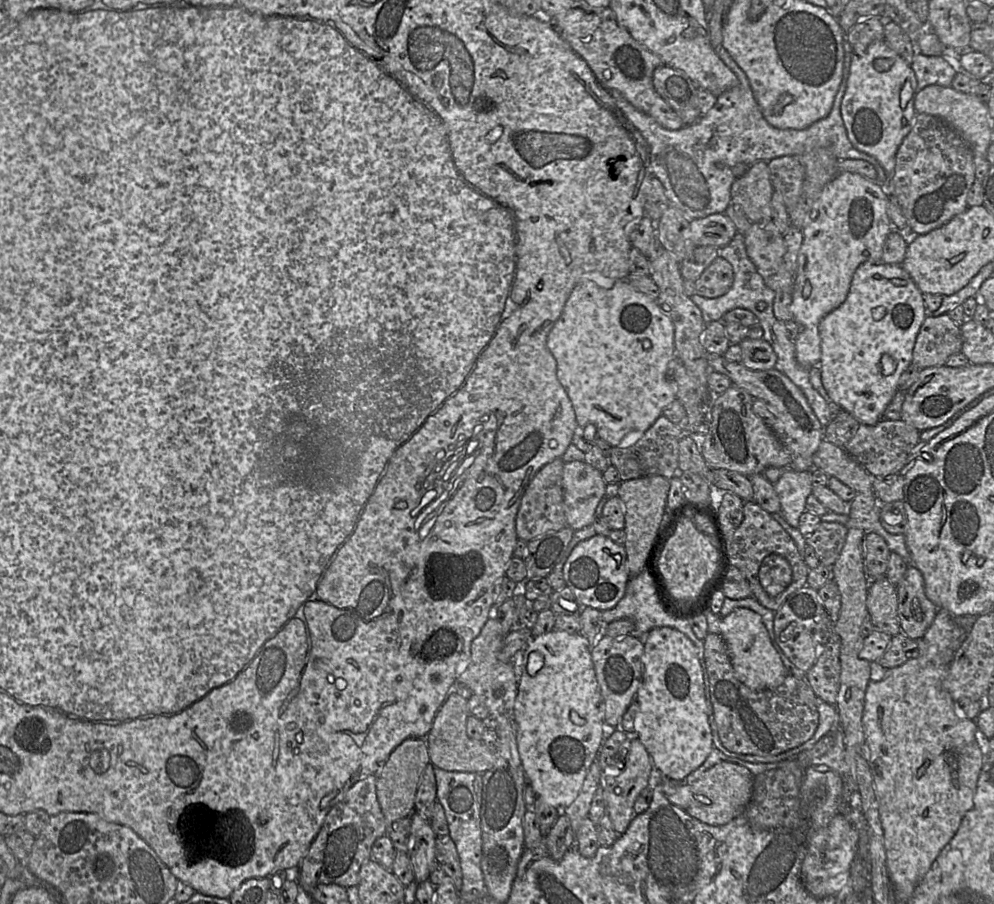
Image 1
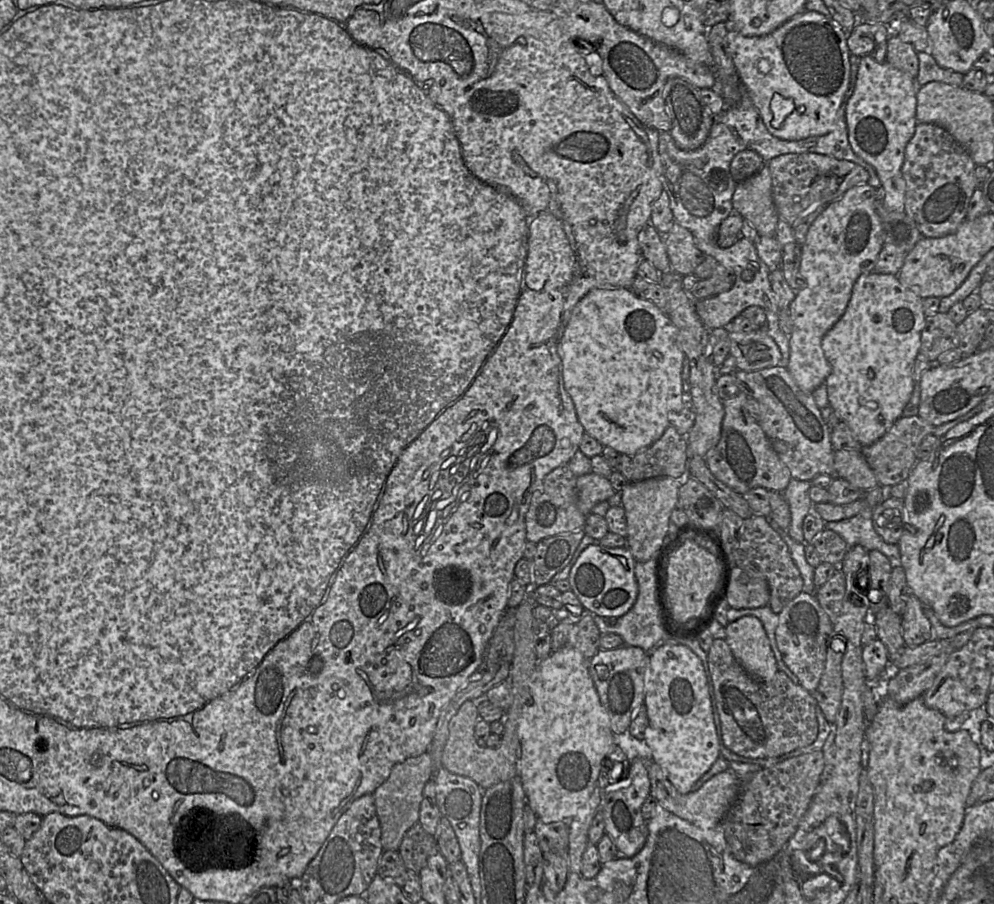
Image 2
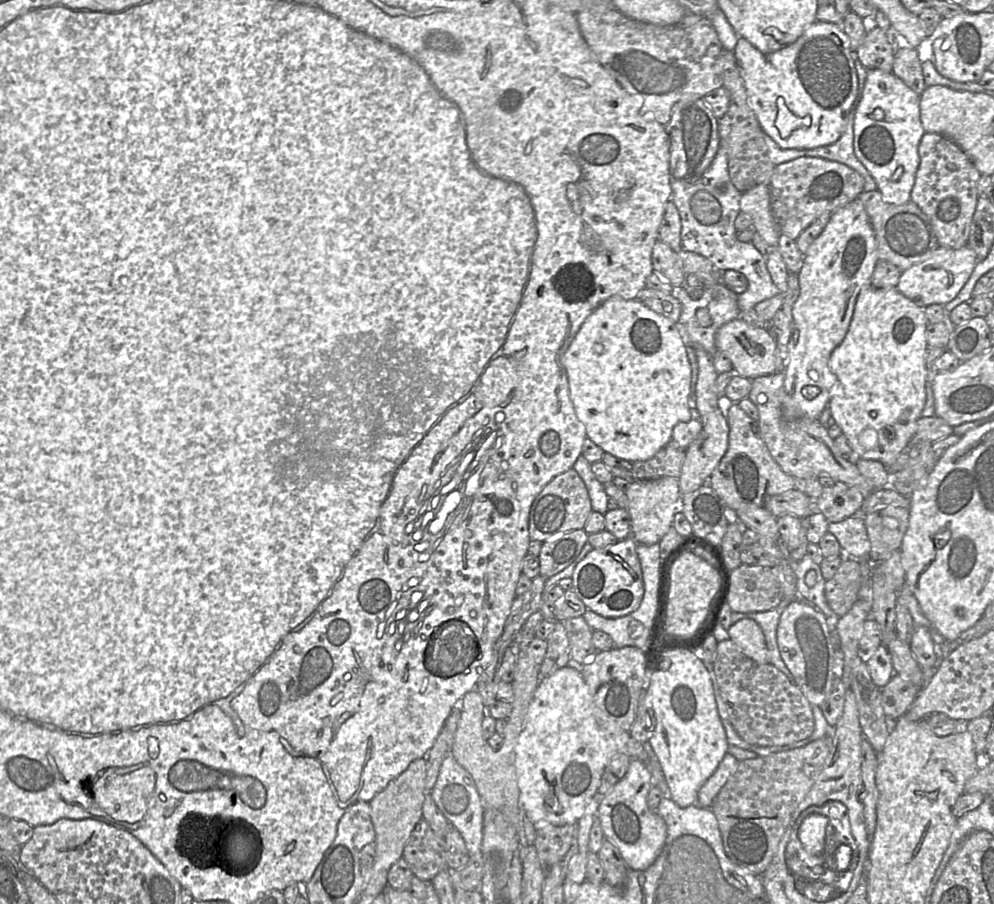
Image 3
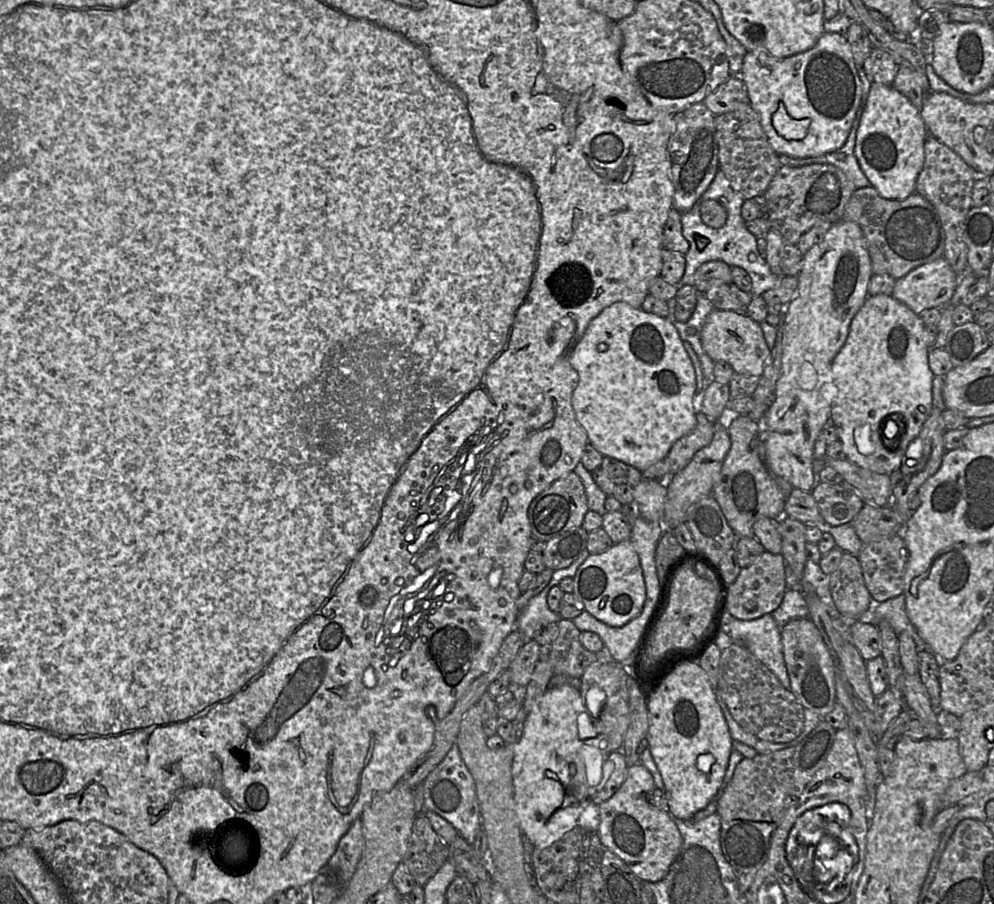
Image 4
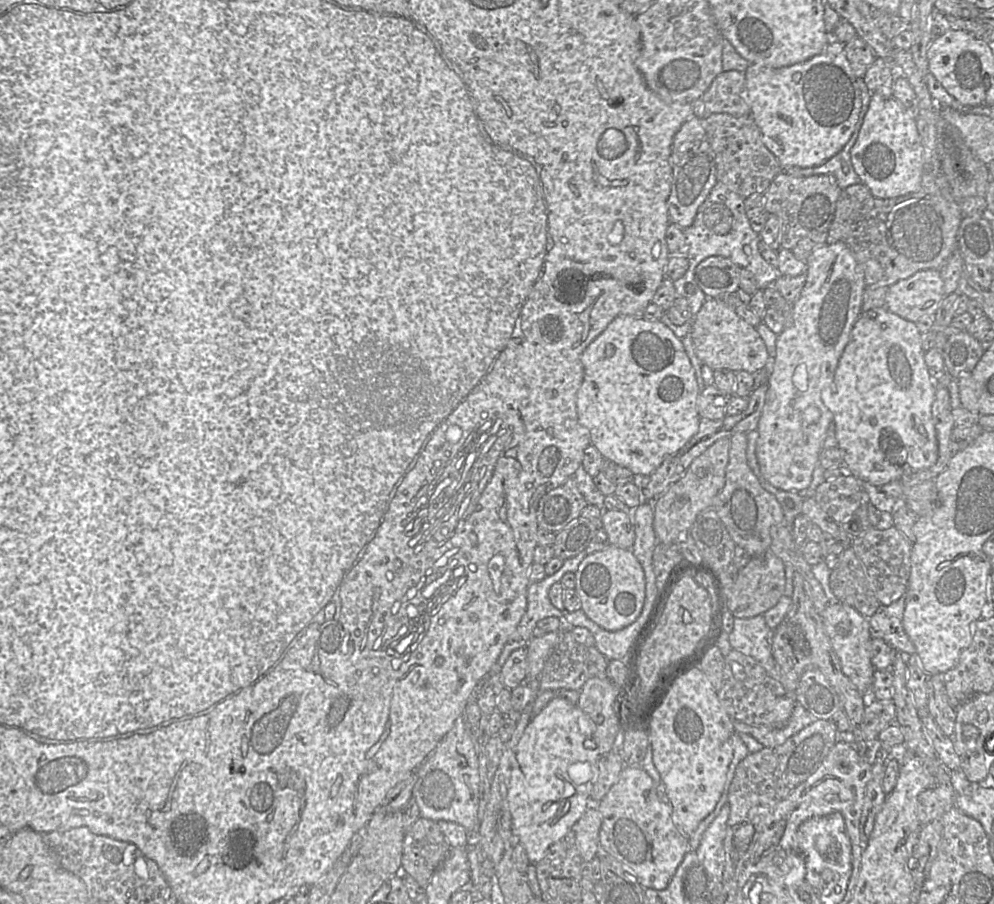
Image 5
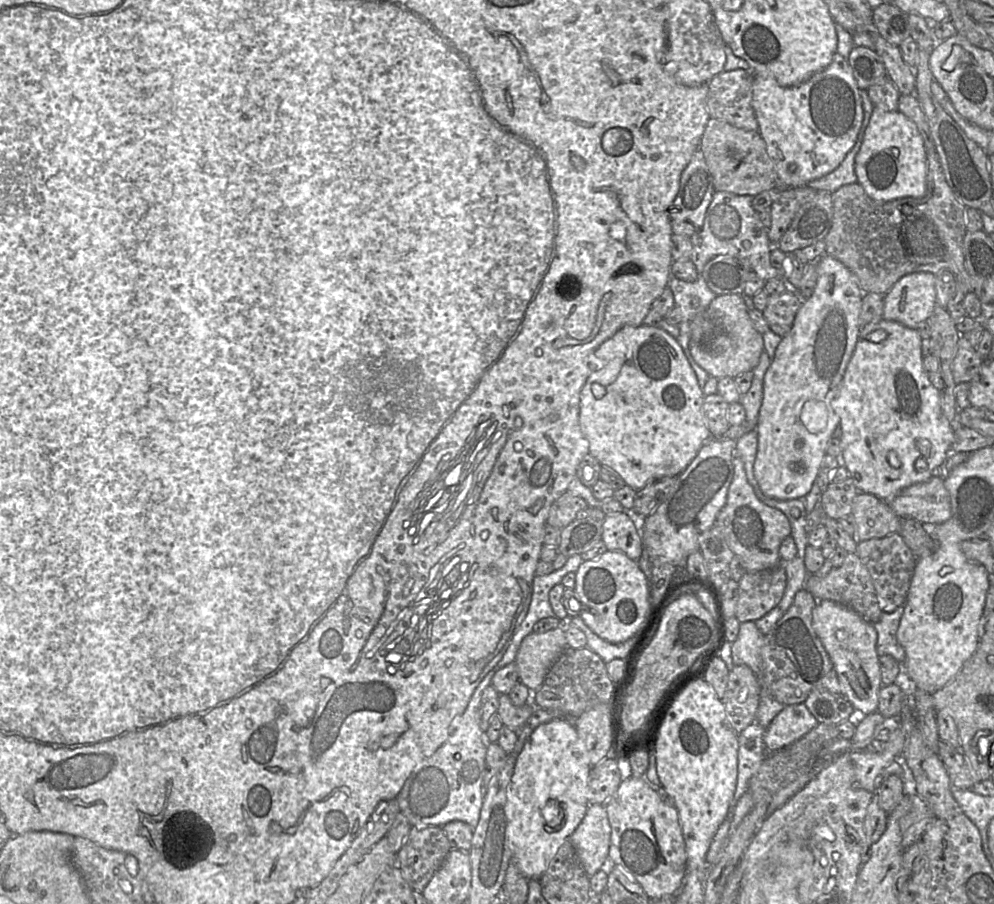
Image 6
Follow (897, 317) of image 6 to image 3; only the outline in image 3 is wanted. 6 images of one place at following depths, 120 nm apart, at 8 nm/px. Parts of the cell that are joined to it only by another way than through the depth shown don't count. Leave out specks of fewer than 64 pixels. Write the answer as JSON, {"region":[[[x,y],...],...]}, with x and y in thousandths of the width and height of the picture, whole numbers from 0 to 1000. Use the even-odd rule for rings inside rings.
{"region":[[[973,271],[966,275],[945,272],[930,289],[908,300],[901,319],[927,340],[937,336],[951,337],[963,327],[983,291],[981,279]]]}

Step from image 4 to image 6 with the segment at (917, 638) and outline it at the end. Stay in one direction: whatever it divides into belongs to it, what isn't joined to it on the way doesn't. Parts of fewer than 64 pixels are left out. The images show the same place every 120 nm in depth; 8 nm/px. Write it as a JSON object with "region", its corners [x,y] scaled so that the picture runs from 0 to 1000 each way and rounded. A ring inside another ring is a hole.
{"region":[[[909,669],[904,670],[896,678],[888,677],[883,688],[878,692],[882,699],[883,726],[895,725],[905,735],[910,731],[910,719],[902,708],[902,697],[909,677]]]}

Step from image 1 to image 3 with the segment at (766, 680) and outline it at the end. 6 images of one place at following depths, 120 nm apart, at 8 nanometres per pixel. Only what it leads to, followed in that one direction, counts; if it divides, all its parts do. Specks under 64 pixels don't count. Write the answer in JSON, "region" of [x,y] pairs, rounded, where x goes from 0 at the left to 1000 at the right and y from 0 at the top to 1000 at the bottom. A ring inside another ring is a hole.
{"region":[[[748,684],[736,690],[731,697],[733,707],[745,720],[763,735],[774,733],[774,722],[770,705],[765,692],[755,684]]]}

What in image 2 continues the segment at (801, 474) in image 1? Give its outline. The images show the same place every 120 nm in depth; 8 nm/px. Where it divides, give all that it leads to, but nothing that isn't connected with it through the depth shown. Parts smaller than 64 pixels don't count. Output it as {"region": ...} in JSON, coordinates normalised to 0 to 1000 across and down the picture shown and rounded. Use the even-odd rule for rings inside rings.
{"region":[[[796,529],[793,538],[786,545],[796,566],[796,579],[792,588],[802,600],[809,600],[808,576],[818,564],[819,556],[814,548],[816,537],[816,532]]]}

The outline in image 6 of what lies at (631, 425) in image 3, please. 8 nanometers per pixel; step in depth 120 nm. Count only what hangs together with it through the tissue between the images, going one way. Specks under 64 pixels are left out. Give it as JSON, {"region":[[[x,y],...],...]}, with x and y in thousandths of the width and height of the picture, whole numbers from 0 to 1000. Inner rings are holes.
{"region":[[[650,360],[629,361],[615,374],[607,378],[598,388],[598,394],[609,398],[609,405],[594,414],[584,437],[582,470],[593,489],[593,501],[595,501],[605,514],[612,515],[620,521],[627,529],[630,537],[639,542],[647,540],[653,531],[666,528],[679,528],[685,524],[699,507],[707,491],[716,485],[716,481],[709,469],[706,458],[706,447],[708,442],[707,430],[703,427],[701,416],[681,375],[664,362]]]}

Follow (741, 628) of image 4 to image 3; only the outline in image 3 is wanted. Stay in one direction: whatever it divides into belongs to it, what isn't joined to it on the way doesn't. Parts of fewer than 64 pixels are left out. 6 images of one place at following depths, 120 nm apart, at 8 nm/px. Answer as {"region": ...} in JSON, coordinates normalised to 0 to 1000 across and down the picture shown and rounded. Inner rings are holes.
{"region":[[[782,674],[757,678],[736,677],[734,687],[735,690],[739,690],[748,684],[759,686],[769,700],[770,710],[774,722],[774,735],[779,736],[783,741],[791,747],[796,756],[800,757],[800,751],[788,732],[783,717],[782,694],[785,680],[786,677],[784,677]]]}

